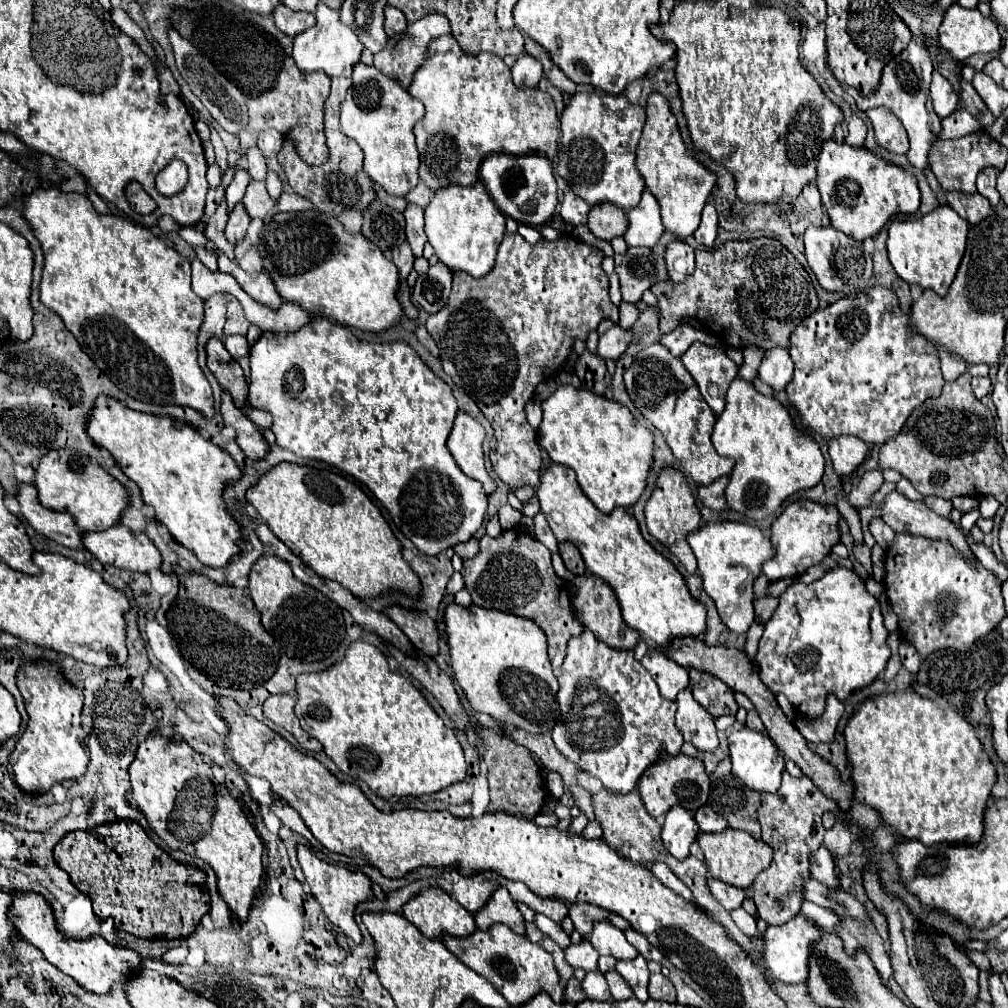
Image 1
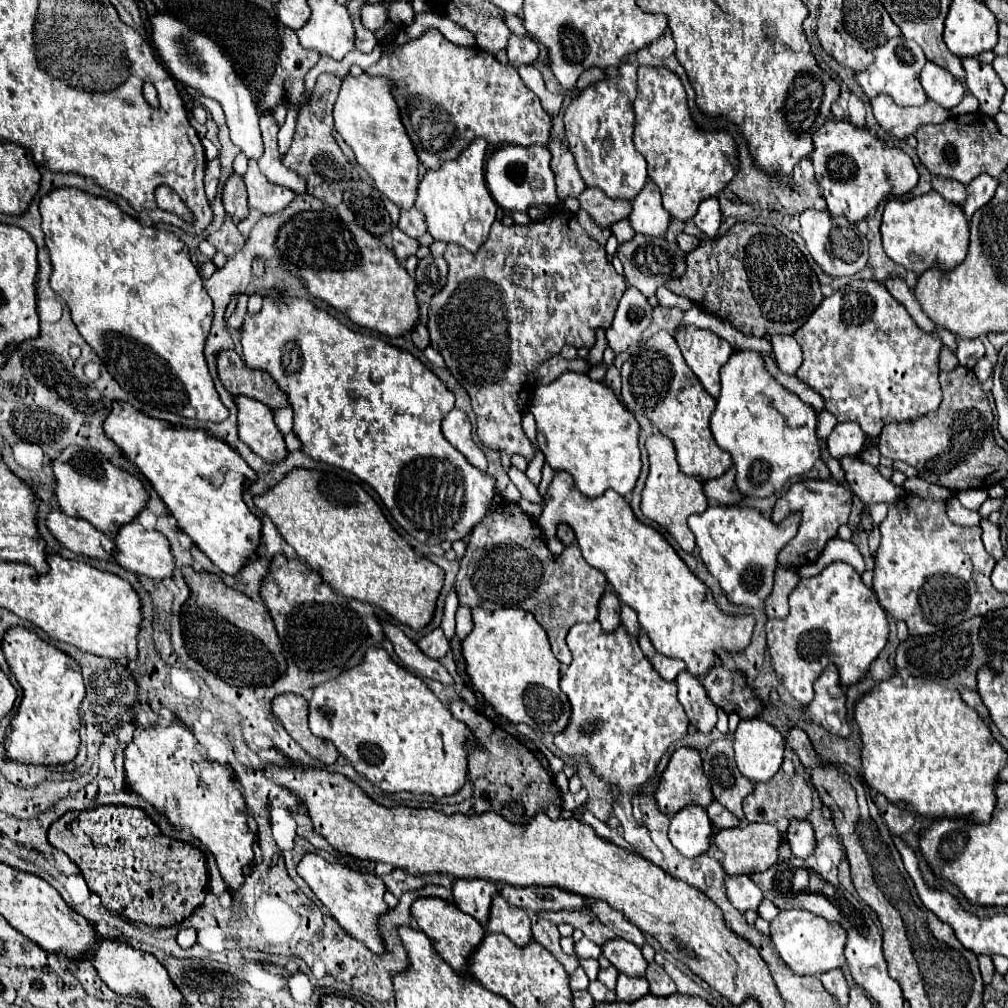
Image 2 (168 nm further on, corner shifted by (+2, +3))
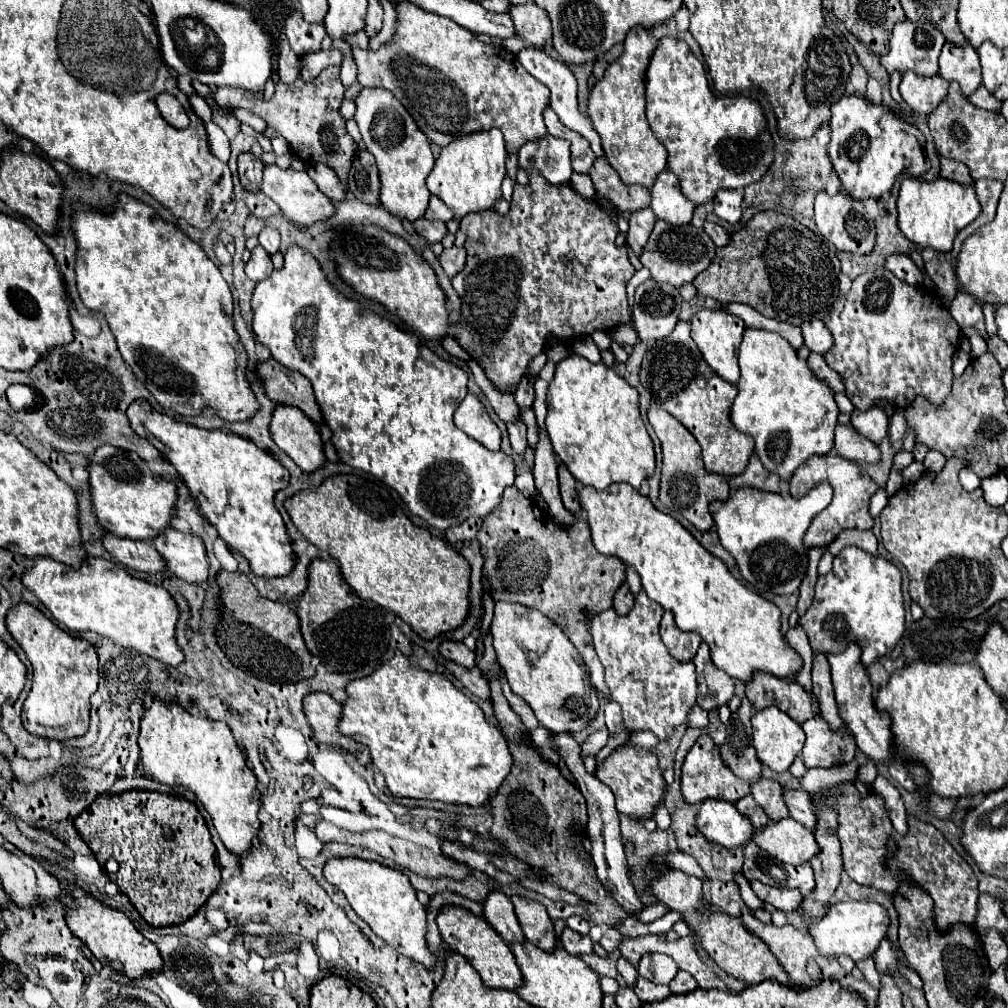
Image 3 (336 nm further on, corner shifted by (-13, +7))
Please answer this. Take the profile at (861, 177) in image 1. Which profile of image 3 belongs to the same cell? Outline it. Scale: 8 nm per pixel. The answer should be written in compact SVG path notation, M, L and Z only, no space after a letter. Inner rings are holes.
M844 95L832 105L830 129L832 139L828 143L828 153L832 165L846 193L854 199L878 199L884 191L892 189L896 175L906 173L922 177L928 169L924 159L924 133L884 105L870 103L858 95Z

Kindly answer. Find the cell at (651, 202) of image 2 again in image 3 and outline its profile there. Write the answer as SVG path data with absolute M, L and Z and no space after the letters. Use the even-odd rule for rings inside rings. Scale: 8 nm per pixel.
M664 169L658 175L658 179L652 187L652 205L650 207L658 219L672 223L672 225L690 223L692 215L694 215L694 203L682 195L680 181L670 169Z

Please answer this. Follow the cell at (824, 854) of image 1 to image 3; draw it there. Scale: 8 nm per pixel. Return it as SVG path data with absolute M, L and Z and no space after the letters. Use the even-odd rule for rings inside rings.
M782 789L782 797L788 809L788 817L802 823L806 829L814 829L816 827L816 817L812 813L812 803L810 803L810 795L806 791L800 789Z

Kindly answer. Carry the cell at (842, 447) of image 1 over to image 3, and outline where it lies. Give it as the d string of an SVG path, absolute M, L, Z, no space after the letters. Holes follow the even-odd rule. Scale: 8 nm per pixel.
M870 407L866 411L852 411L852 427L868 437L872 443L880 443L888 435L888 415L880 407Z

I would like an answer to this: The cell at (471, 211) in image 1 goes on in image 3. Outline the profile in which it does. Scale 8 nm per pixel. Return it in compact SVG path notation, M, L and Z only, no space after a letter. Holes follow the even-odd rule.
M488 129L472 135L464 135L462 139L454 139L446 147L442 147L440 157L434 161L434 167L428 175L428 189L432 195L440 197L448 207L452 207L454 217L462 219L466 213L492 209L498 199L502 199L502 179L506 175L506 147L502 133L498 129Z

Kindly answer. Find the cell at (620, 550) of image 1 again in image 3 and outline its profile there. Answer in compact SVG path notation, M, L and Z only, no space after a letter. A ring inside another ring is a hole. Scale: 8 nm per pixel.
M614 483L604 491L582 487L580 505L586 511L588 523L592 527L596 549L602 555L614 555L622 559L622 563L632 565L638 571L648 597L660 603L664 609L672 609L676 625L680 629L700 633L702 641L710 645L712 661L716 667L724 669L730 677L744 683L748 683L756 671L764 671L778 679L784 679L802 669L802 657L784 641L780 633L780 609L772 601L760 597L758 593L736 581L728 567L720 563L720 559L712 557L674 517L658 511L648 497L642 497L634 487L628 487L628 483Z

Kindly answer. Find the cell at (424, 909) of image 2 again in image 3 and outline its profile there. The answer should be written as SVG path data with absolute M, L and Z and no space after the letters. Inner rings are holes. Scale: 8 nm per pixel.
M444 907L438 915L438 927L446 947L454 953L466 957L466 961L478 971L482 983L492 989L518 989L522 985L522 973L514 961L514 953L510 947L496 935L496 931L486 923L486 919L472 915L462 907Z

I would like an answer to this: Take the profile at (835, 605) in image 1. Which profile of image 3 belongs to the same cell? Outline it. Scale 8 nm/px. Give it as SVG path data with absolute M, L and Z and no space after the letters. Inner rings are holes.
M844 547L834 557L834 567L828 575L820 575L812 607L800 617L800 625L808 633L814 653L842 651L850 641L862 647L862 663L868 667L876 659L888 655L904 635L904 597L900 569L880 557L862 551L860 547Z

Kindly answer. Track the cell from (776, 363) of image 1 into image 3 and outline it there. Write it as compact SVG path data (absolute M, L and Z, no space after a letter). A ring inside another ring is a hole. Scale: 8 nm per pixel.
M820 319L802 323L802 333L804 333L806 347L810 347L814 353L826 353L834 343L832 333L826 329L824 321L820 321Z

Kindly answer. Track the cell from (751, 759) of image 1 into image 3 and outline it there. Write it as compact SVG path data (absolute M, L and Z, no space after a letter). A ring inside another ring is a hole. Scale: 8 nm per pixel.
M778 707L756 711L752 717L752 727L752 745L758 759L776 773L786 771L804 747L806 735L800 723L782 713Z

